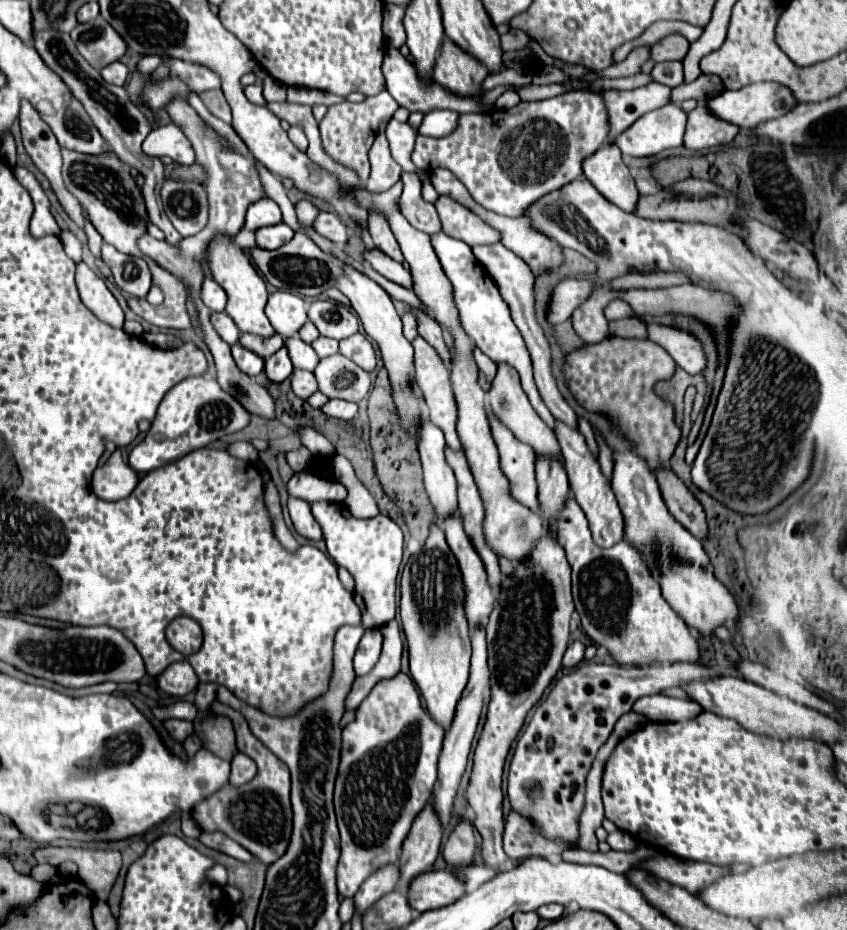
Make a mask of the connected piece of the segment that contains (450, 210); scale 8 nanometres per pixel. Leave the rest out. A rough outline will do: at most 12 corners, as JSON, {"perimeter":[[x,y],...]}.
{"perimeter":[[439,196],[447,236],[469,246],[499,242],[499,232],[465,204]]}

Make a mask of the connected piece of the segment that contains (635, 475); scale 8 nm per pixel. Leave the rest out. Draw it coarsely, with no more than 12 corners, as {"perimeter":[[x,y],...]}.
{"perimeter":[[617,450],[611,486],[624,538],[651,572],[651,544],[711,568],[669,514],[645,460]]}

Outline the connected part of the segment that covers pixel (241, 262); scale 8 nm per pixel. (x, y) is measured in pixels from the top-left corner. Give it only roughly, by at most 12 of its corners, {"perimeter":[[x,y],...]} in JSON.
{"perimeter":[[235,240],[207,248],[225,312],[241,332],[275,334],[265,280]]}

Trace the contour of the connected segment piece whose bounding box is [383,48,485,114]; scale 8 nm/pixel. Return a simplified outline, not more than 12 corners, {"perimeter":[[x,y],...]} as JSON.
{"perimeter":[[397,48],[385,52],[387,92],[411,112],[483,112],[481,96],[455,100],[439,84],[419,82]]}

